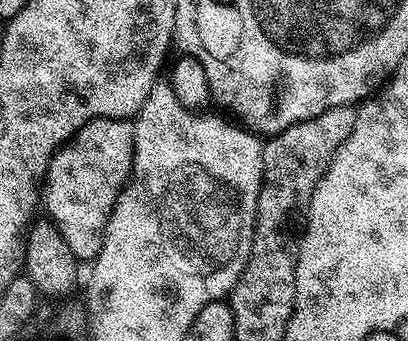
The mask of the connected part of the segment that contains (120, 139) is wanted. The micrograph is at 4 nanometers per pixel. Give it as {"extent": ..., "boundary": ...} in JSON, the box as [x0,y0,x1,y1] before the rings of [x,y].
{"extent":[42,118,133,260],"boundary":[[[122,118],[90,120],[50,160],[42,183],[42,206],[78,260],[95,259],[104,229],[121,190],[132,173],[133,123]]]}

